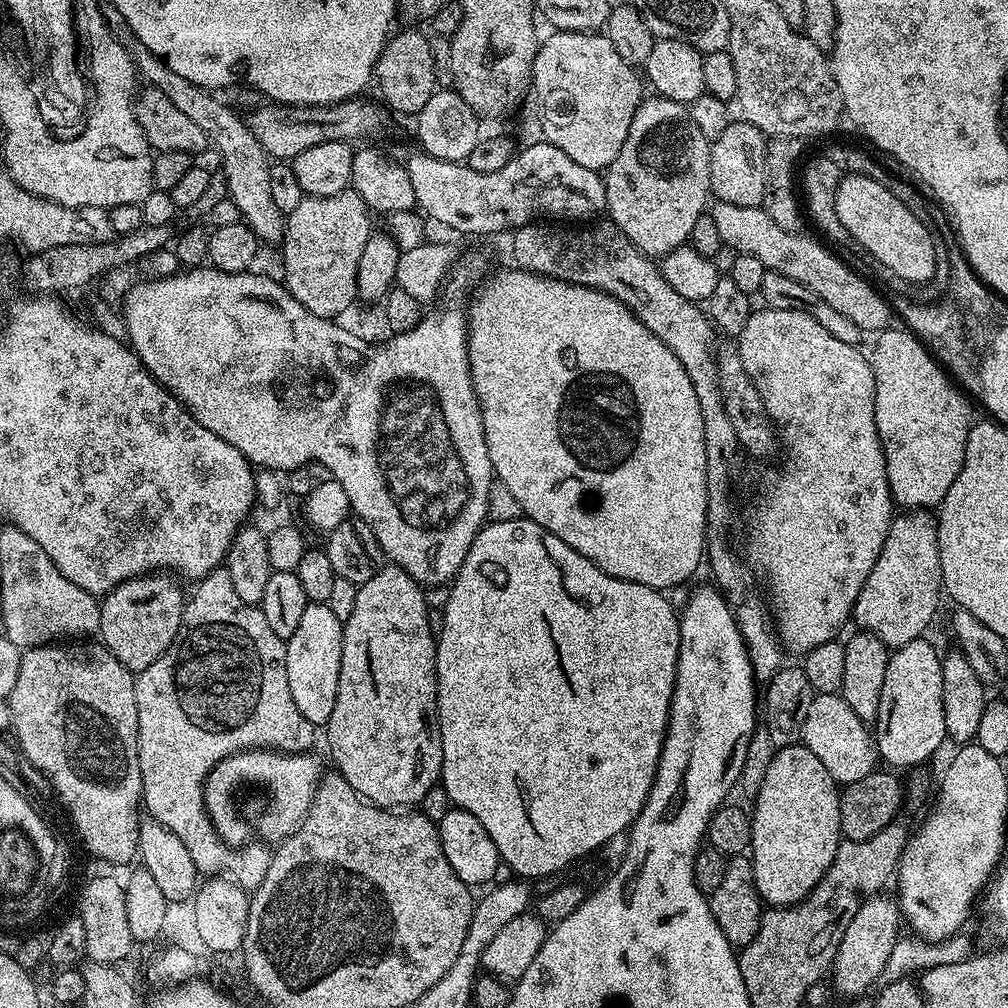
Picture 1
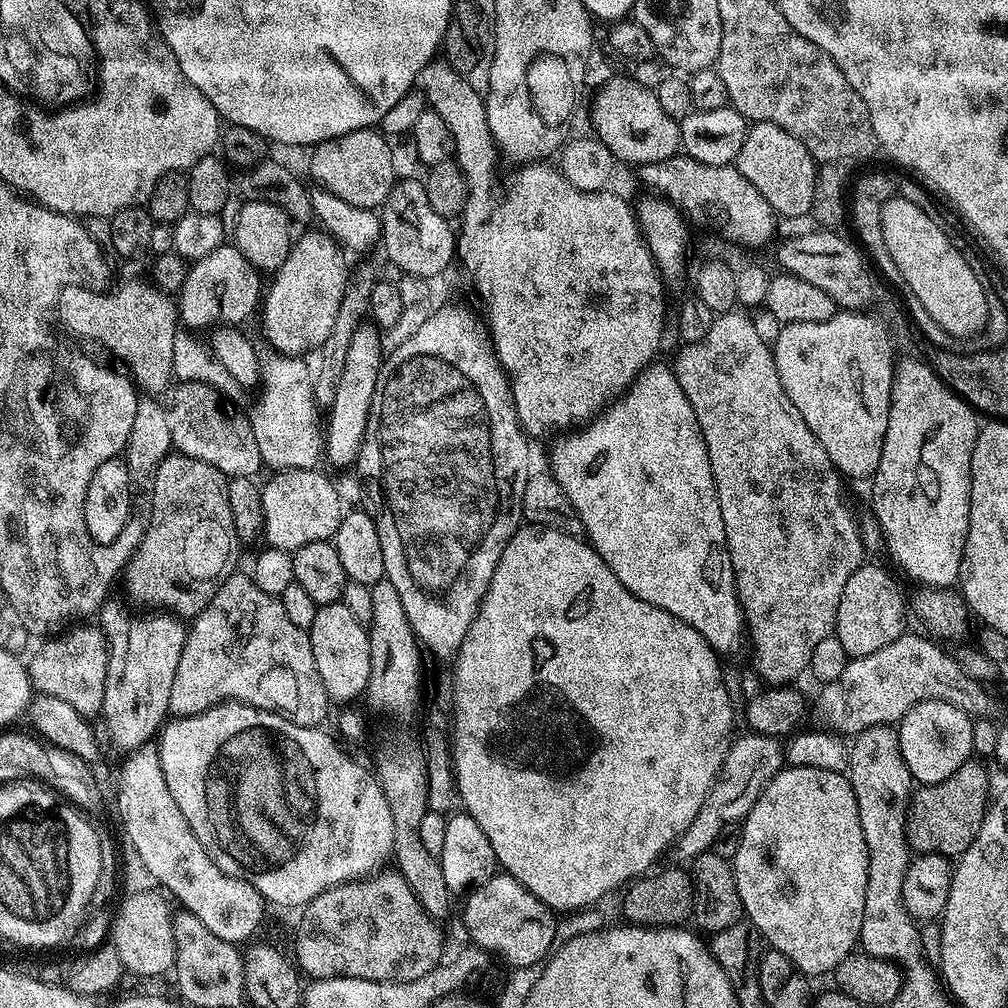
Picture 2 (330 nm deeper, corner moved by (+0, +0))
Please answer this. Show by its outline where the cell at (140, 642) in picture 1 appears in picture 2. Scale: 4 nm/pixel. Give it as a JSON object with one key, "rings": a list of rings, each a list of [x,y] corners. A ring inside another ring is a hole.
{"rings":[[[169,454],[158,465],[153,478],[153,496],[150,499],[152,513],[146,516],[146,527],[142,542],[138,546],[138,550],[133,552],[131,560],[126,565],[128,586],[136,597],[152,603],[152,606],[172,611],[182,618],[195,618],[199,612],[206,610],[210,598],[214,598],[214,594],[218,594],[222,582],[226,582],[226,578],[230,578],[233,572],[237,571],[238,564],[236,564],[236,555],[239,554],[240,545],[242,545],[241,538],[236,535],[235,518],[230,510],[229,495],[227,494],[228,482],[229,477],[219,472],[214,465],[208,465],[206,462],[199,461],[197,458],[181,454]]]}

